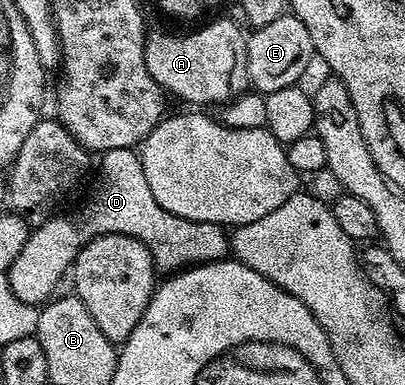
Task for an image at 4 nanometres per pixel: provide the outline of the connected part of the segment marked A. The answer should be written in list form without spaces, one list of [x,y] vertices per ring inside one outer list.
[[[214,20],[186,37],[151,31],[144,46],[144,62],[163,93],[179,96],[190,106],[225,106],[245,93],[250,83],[246,37],[230,20]]]

